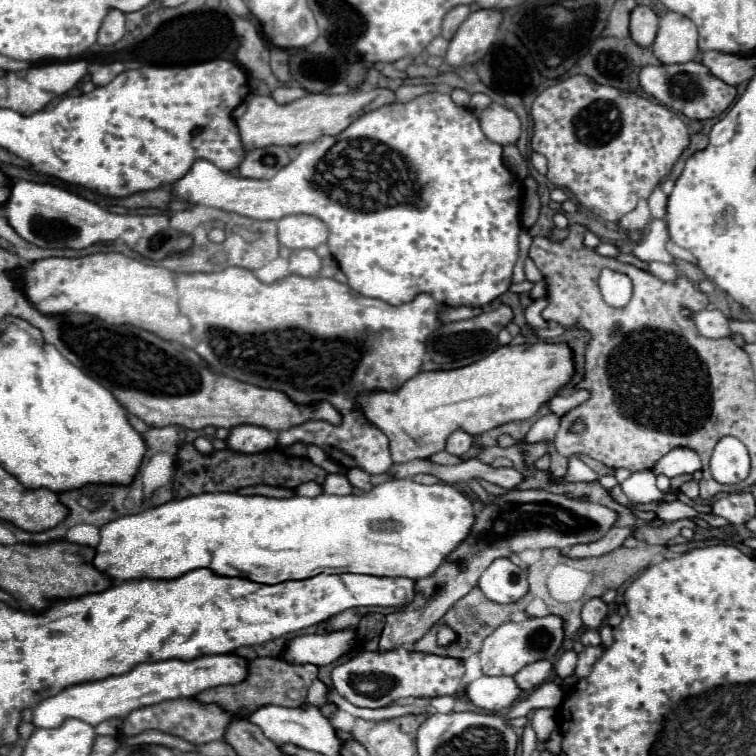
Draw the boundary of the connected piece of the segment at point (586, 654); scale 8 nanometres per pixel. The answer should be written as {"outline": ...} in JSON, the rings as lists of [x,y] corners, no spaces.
{"outline":[[[598,645],[598,647],[586,647],[580,655],[578,655],[578,665],[576,665],[576,671],[574,675],[576,677],[586,677],[592,669],[592,665],[600,659],[600,655],[604,653],[604,647]]]}

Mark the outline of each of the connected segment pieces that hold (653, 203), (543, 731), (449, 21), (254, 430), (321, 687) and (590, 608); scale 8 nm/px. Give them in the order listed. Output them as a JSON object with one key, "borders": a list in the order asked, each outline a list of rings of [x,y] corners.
{"borders":[[[[660,185],[648,197],[648,205],[650,205],[650,211],[652,211],[654,219],[664,219],[666,217],[666,199],[668,197],[664,195],[664,191],[662,191]]],[[[536,709],[532,717],[532,727],[538,735],[538,741],[546,741],[550,733],[558,727],[556,723],[556,711],[554,709]]],[[[460,5],[460,7],[454,7],[446,17],[444,17],[444,23],[442,23],[442,37],[444,39],[452,39],[456,29],[460,27],[460,23],[470,15],[470,7],[468,5]]],[[[238,425],[230,431],[226,439],[228,447],[238,453],[260,453],[276,447],[278,433],[258,427],[258,425]]],[[[314,679],[312,685],[310,685],[310,689],[308,689],[308,697],[306,697],[304,707],[306,707],[306,705],[322,707],[322,705],[328,701],[328,693],[330,693],[330,687],[328,687],[324,681]]],[[[590,599],[582,607],[582,623],[588,629],[600,629],[608,615],[608,607],[602,599]]]]}

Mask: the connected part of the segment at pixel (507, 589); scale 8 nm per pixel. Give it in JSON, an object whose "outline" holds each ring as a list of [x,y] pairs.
{"outline":[[[500,557],[482,573],[478,587],[494,603],[514,603],[528,593],[526,571],[508,557]]]}

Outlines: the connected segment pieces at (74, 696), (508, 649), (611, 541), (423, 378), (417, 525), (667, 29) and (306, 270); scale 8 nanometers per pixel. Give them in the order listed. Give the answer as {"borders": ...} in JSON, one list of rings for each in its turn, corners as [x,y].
{"borders":[[[[204,655],[192,661],[168,659],[158,663],[140,663],[124,675],[72,685],[60,691],[58,695],[44,699],[34,707],[32,723],[34,727],[54,729],[54,727],[60,727],[66,719],[76,717],[90,725],[98,725],[108,719],[124,719],[128,717],[128,713],[140,707],[182,699],[182,697],[194,697],[204,689],[218,687],[218,685],[234,685],[244,679],[246,679],[246,659],[238,655]]],[[[548,615],[542,619],[528,617],[522,623],[504,623],[500,625],[482,645],[480,663],[484,675],[516,675],[524,665],[544,659],[548,653],[558,653],[564,641],[562,619],[556,615]]],[[[612,527],[604,539],[600,539],[596,543],[590,543],[590,545],[576,545],[570,551],[566,551],[566,555],[574,557],[574,559],[598,557],[598,555],[610,553],[616,547],[620,547],[624,543],[624,539],[630,537],[632,533],[634,533],[634,527]]],[[[506,345],[488,357],[452,371],[424,371],[406,381],[396,393],[370,393],[358,397],[366,419],[390,439],[394,463],[424,459],[444,451],[448,435],[456,429],[478,435],[510,421],[530,419],[540,405],[568,383],[574,373],[568,345]]],[[[392,479],[386,483],[380,483],[376,487],[372,487],[366,493],[352,493],[352,495],[326,495],[320,493],[318,497],[290,497],[290,499],[270,499],[270,497],[260,497],[260,495],[240,495],[240,493],[202,493],[192,495],[192,497],[184,497],[180,501],[168,501],[160,507],[148,509],[144,513],[138,515],[124,515],[118,517],[110,523],[106,523],[102,527],[102,541],[98,545],[96,557],[94,557],[94,565],[98,571],[118,579],[118,581],[132,581],[132,579],[176,579],[182,577],[188,571],[206,567],[210,571],[214,571],[220,577],[246,577],[252,579],[254,583],[264,583],[264,585],[276,585],[276,583],[284,583],[284,581],[300,581],[300,579],[310,579],[316,577],[320,573],[358,573],[358,575],[376,575],[376,577],[408,577],[408,579],[424,579],[428,575],[432,575],[432,571],[436,571],[436,567],[440,567],[440,563],[468,537],[468,531],[472,529],[472,523],[476,521],[476,513],[472,507],[472,501],[460,493],[456,487],[446,485],[446,483],[436,483],[436,485],[420,485],[414,483],[412,479]]],[[[666,13],[660,19],[660,29],[652,45],[654,55],[662,63],[688,63],[698,57],[698,31],[696,25],[680,15]]],[[[298,249],[290,255],[290,273],[300,277],[318,277],[320,273],[320,257],[312,249]]]]}

